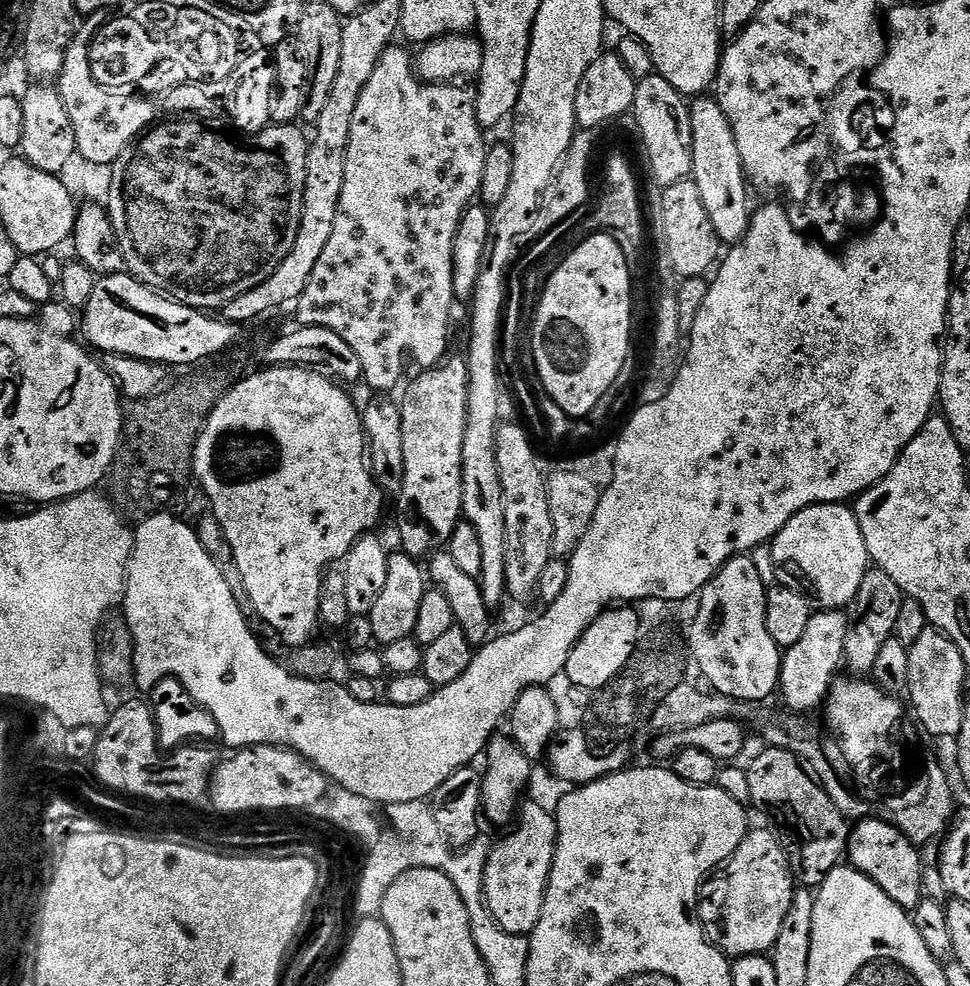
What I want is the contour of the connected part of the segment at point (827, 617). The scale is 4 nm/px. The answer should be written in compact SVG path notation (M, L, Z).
M839 608L813 611L809 625L803 631L802 638L783 653L780 662L780 686L779 695L784 695L784 700L789 709L797 714L808 714L813 710L819 709L827 701L828 691L832 688L833 680L837 679L836 672L845 663L844 651L846 650L846 634L852 631L853 621L847 611Z

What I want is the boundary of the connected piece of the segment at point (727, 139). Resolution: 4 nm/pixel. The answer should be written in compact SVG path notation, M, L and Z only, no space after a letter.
M696 98L691 101L692 114L692 175L696 181L699 192L702 194L702 202L706 205L706 214L710 214L710 222L718 234L721 245L731 246L737 244L746 234L746 230L752 221L754 204L748 201L749 177L744 170L744 163L738 154L738 142L734 142L734 130L728 115L722 110L719 99L704 100L708 98Z

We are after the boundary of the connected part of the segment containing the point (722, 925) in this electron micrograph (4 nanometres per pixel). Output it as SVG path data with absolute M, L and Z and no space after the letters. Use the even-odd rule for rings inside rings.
M768 828L749 830L738 850L734 850L732 857L719 869L718 875L700 889L700 922L708 939L729 958L771 953L792 905L792 865L788 863L788 853L781 837Z

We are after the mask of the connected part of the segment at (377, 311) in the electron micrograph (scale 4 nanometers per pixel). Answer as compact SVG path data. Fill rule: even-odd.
M389 46L378 66L374 66L374 74L370 74L370 82L366 82L366 90L362 90L362 98L358 98L358 106L354 109L354 126L350 126L350 146L346 154L346 182L342 186L340 199L340 217L334 222L334 234L330 234L330 242L326 242L326 250L322 250L322 258L318 258L314 266L314 274L310 274L310 282L306 282L306 290L299 300L295 301L296 316L303 326L318 326L326 330L334 330L338 338L350 345L350 350L358 354L360 371L363 379L380 394L391 393L391 388L404 376L404 367L408 364L408 356L421 369L434 368L445 359L444 351L448 348L448 315L452 312L456 299L454 292L454 266L452 265L452 247L455 235L458 234L460 220L470 205L479 197L482 186L482 170L486 167L486 154L489 141L484 141L485 129L480 127L476 113L476 98L471 91L460 88L456 82L425 82L418 75L414 56L404 48Z

